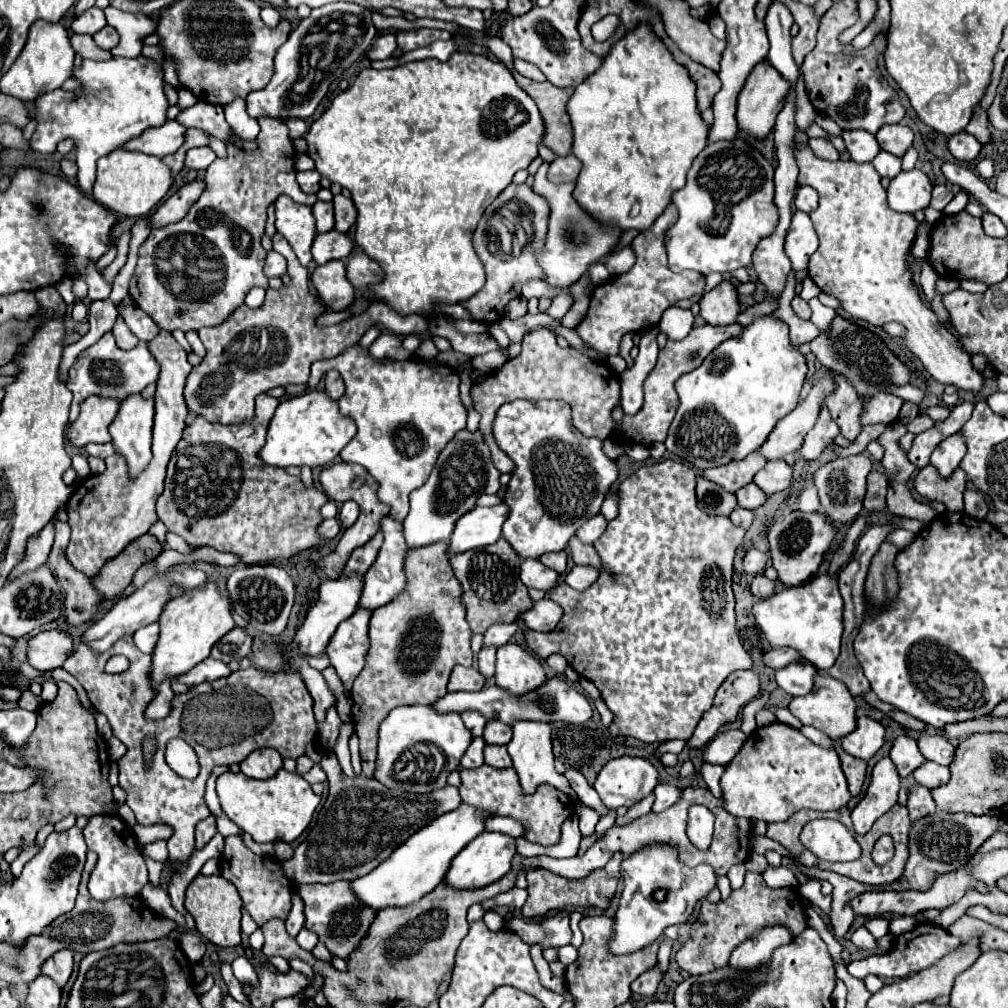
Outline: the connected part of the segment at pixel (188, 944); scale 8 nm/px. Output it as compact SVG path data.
M189 932L183 934L181 936L181 948L191 962L197 962L205 956L205 942L199 934L189 934Z

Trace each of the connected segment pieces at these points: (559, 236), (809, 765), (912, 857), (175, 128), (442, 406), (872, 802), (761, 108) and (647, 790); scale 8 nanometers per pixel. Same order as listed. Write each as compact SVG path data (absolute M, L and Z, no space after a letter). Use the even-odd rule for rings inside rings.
M543 162L539 166L539 170L535 174L535 184L533 184L535 192L543 194L551 206L547 244L537 254L537 258L545 272L545 282L549 282L551 286L571 286L587 272L589 264L599 262L605 254L609 254L613 250L621 232L617 228L599 226L593 218L589 218L583 210L579 210L577 202L571 196L575 184L549 184L545 174L547 174L547 162Z
M781 722L757 728L747 738L739 754L727 764L721 788L729 814L763 822L789 818L803 808L819 812L837 810L851 798L837 752L813 744L799 730Z
M935 812L931 816L925 816L917 822L913 822L911 834L909 834L909 860L905 864L905 872L899 878L899 882L879 886L879 890L927 890L931 882L939 874L955 872L963 868L979 850L979 846L991 838L1001 826L1003 818L995 816L973 816L973 814L949 814L949 812Z
M169 120L155 130L145 130L139 138L131 138L131 142L125 142L121 148L151 156L167 156L177 152L177 148L183 144L183 134L185 128L179 122Z
M353 346L341 356L313 362L307 384L315 388L321 382L321 376L333 368L341 372L347 388L339 400L339 412L341 416L351 418L357 426L355 438L339 456L343 462L361 464L377 480L379 500L391 508L391 518L403 522L409 510L411 490L425 484L435 468L439 452L455 432L465 428L467 410L459 398L459 374L449 366L433 366L421 360L381 364L379 360L371 360L367 350ZM407 424L415 426L423 440L423 446L415 456L407 456L395 446L399 428Z
M881 758L871 772L871 784L865 796L851 812L857 834L869 832L873 822L897 804L899 786L901 778L895 770L895 764L889 758Z
M759 62L759 66L755 66L755 70L749 74L743 90L739 92L739 100L737 100L737 126L739 132L747 138L755 138L755 140L765 140L767 134L773 130L775 126L775 116L781 112L783 108L783 98L787 96L789 84L787 80L769 64Z
M621 756L609 760L599 772L593 788L601 802L615 810L619 806L633 806L653 792L657 784L657 770L645 758Z

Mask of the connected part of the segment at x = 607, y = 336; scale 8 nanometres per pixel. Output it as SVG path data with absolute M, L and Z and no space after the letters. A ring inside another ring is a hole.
M669 204L667 210L655 220L655 224L637 234L631 242L631 248L635 252L635 266L625 272L625 274L619 274L615 278L609 278L605 284L601 286L595 286L595 290L591 292L591 306L589 306L589 312L587 316L581 320L581 324L575 328L579 332L579 336L589 344L593 346L597 352L605 354L605 356L617 356L619 354L619 344L621 344L621 338L627 334L627 332L641 332L641 330L647 330L651 326L657 326L657 322L661 320L661 314L669 308L669 306L675 306L677 302L681 300L687 300L691 296L703 296L705 292L705 278L703 274L699 272L681 272L681 274L675 274L669 270L667 266L667 252L665 252L665 232L669 226L673 226L673 222L677 222L677 208L675 204Z

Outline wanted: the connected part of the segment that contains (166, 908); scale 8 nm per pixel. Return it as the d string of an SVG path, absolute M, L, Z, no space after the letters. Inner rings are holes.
M147 884L147 886L143 888L143 892L141 892L141 900L143 900L147 906L155 908L157 912L163 912L167 918L175 920L177 926L181 926L181 922L185 922L185 918L171 908L169 894L167 894L163 888L151 888L151 886Z

